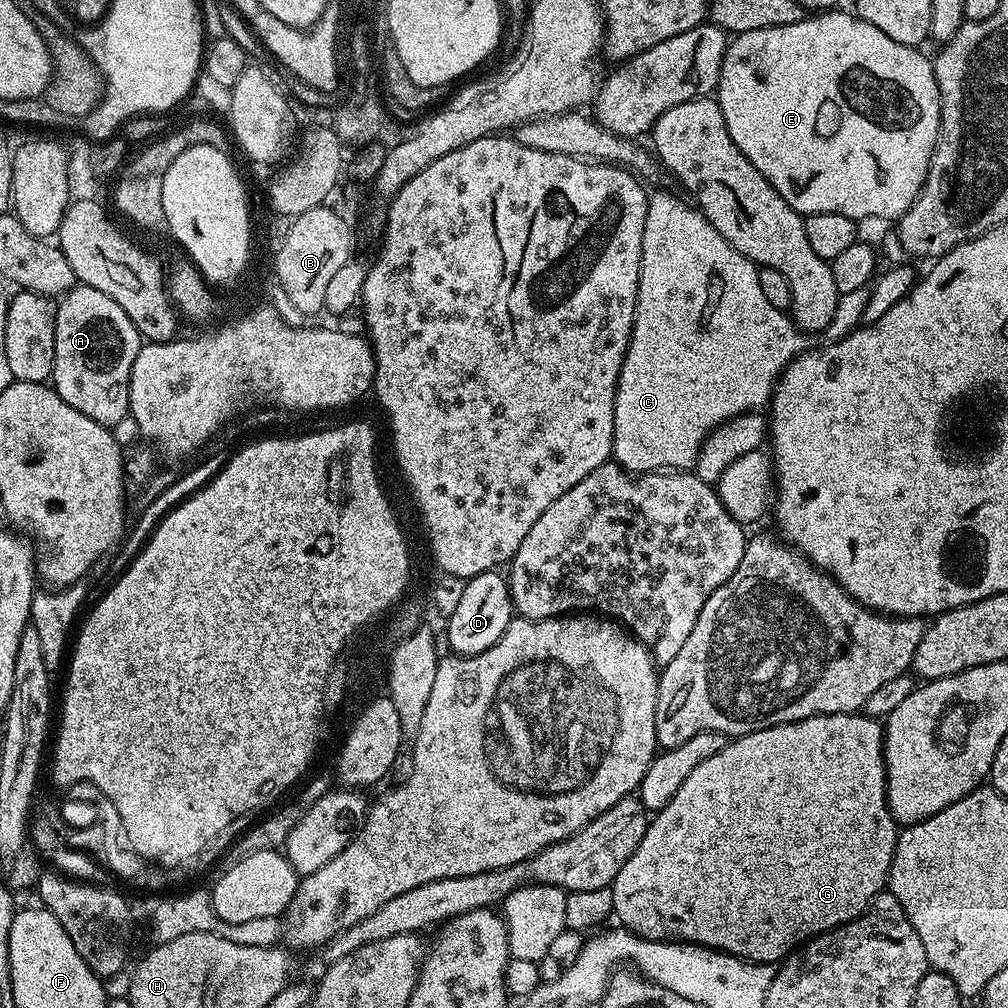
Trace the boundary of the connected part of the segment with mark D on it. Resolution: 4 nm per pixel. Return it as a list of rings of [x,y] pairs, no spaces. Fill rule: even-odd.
[[[496,570],[472,576],[464,582],[462,598],[454,614],[446,620],[448,644],[452,647],[449,649],[457,656],[473,656],[485,652],[502,638],[506,626],[510,626],[513,618],[512,591],[508,589],[507,579]]]

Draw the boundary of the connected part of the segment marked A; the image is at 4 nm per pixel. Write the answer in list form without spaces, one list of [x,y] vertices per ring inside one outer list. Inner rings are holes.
[[[80,284],[65,292],[56,306],[56,337],[54,338],[54,370],[50,381],[51,387],[62,398],[62,402],[70,402],[78,414],[86,414],[86,418],[94,418],[94,422],[105,426],[113,426],[130,415],[128,406],[128,387],[130,386],[130,370],[134,366],[134,358],[142,343],[140,332],[126,318],[126,310],[110,298],[110,294],[102,294],[102,290],[94,290],[90,286]]]

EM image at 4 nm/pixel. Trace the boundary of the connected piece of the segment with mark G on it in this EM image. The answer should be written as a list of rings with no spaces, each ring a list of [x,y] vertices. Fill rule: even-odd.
[[[847,712],[846,714],[830,714],[829,716],[811,716],[798,722],[770,726],[766,730],[758,730],[745,736],[729,739],[724,748],[718,750],[718,754],[706,758],[706,762],[701,762],[699,766],[694,766],[694,770],[690,770],[686,782],[682,782],[682,786],[678,786],[678,794],[674,794],[674,798],[670,798],[670,802],[666,802],[663,810],[655,813],[649,819],[646,834],[642,834],[642,842],[638,842],[638,850],[634,850],[634,854],[630,854],[630,858],[626,858],[626,866],[622,866],[622,870],[618,870],[618,874],[610,886],[613,896],[612,911],[615,918],[620,919],[617,921],[628,931],[633,932],[635,936],[642,937],[643,940],[670,940],[686,944],[701,944],[703,948],[715,948],[717,952],[727,952],[729,956],[737,956],[740,960],[751,960],[753,964],[775,965],[777,962],[783,961],[793,950],[811,940],[812,937],[819,936],[822,932],[831,932],[833,928],[840,928],[844,924],[849,924],[854,918],[861,916],[871,904],[872,899],[879,896],[888,883],[888,871],[894,858],[898,835],[898,825],[892,815],[888,813],[888,780],[884,777],[883,738],[884,730],[879,719]]]

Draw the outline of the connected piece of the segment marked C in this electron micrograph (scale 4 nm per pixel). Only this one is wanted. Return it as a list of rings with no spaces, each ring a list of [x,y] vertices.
[[[668,192],[649,195],[646,210],[646,226],[642,234],[642,262],[638,270],[638,298],[636,299],[636,313],[632,337],[628,340],[626,358],[622,362],[620,377],[616,383],[616,401],[614,402],[614,442],[612,454],[615,463],[626,472],[643,474],[659,472],[661,470],[688,470],[693,467],[704,444],[704,439],[720,424],[733,420],[735,416],[742,416],[746,412],[754,412],[771,401],[772,389],[776,381],[784,372],[785,366],[795,360],[805,351],[805,333],[792,323],[792,317],[787,311],[775,309],[773,303],[762,294],[759,281],[760,268],[750,258],[746,258],[714,226],[699,208],[693,206],[687,199],[679,200]]]

